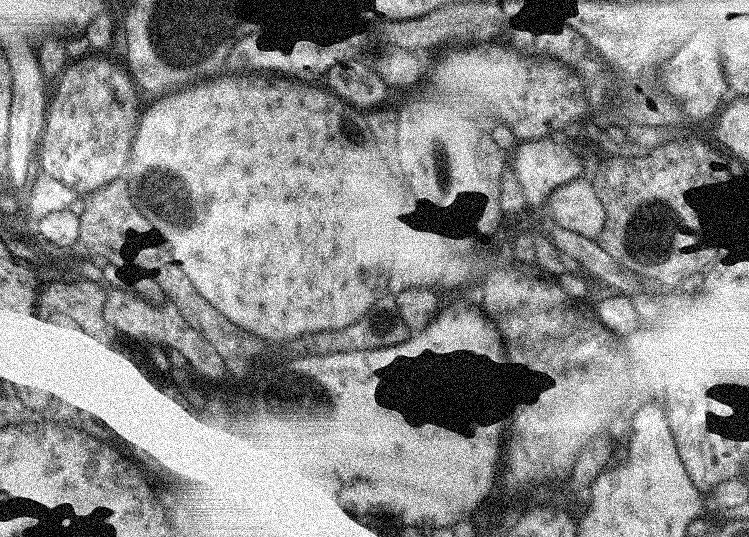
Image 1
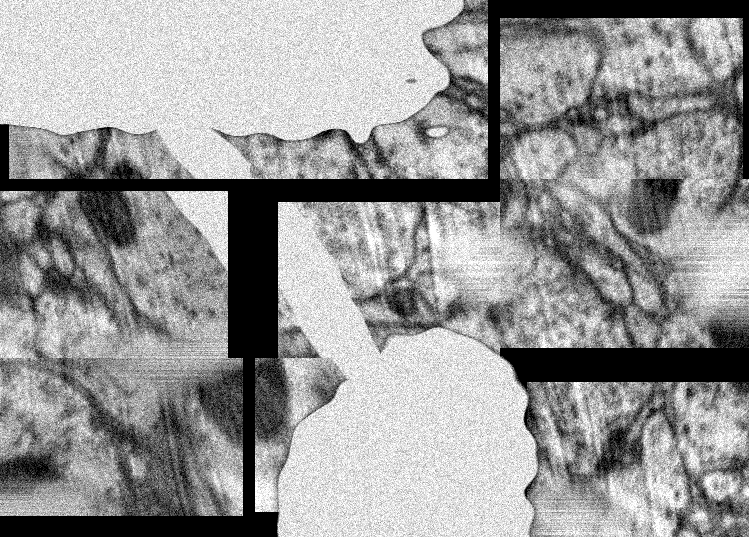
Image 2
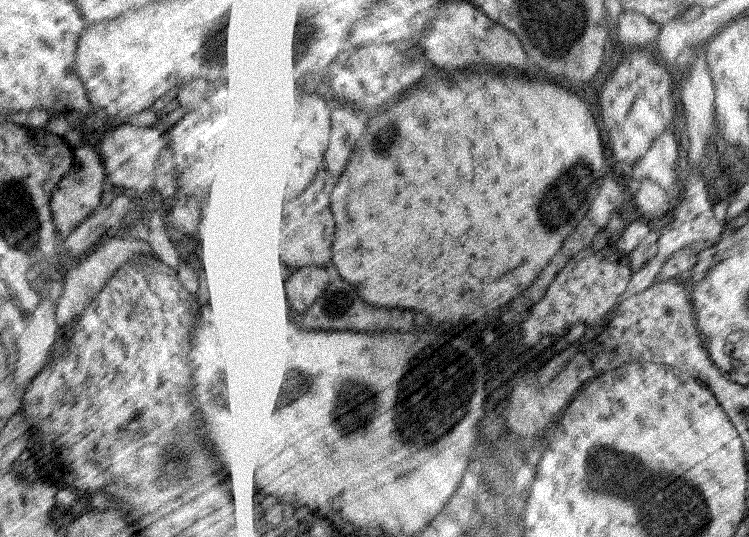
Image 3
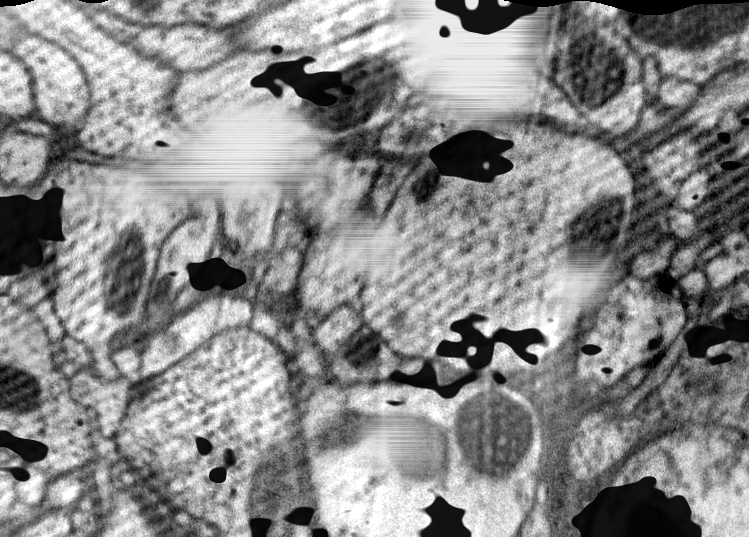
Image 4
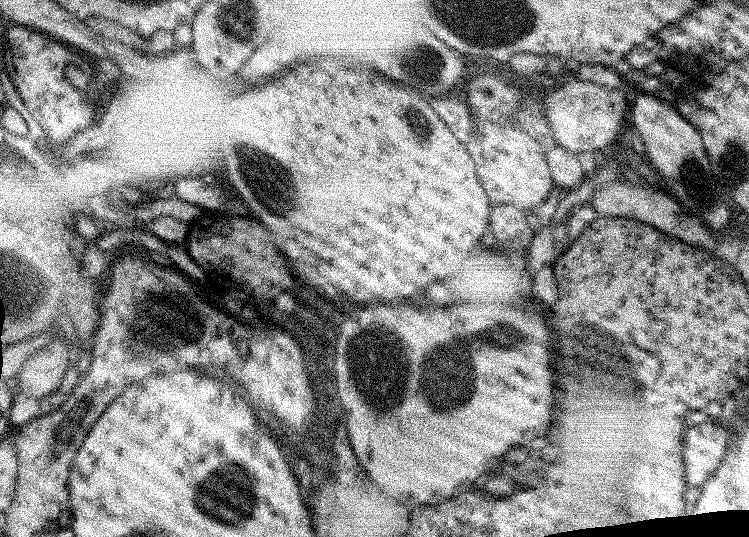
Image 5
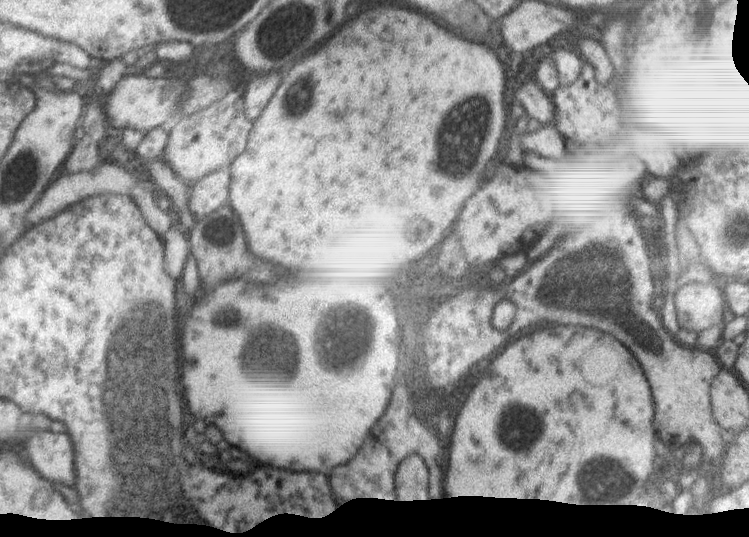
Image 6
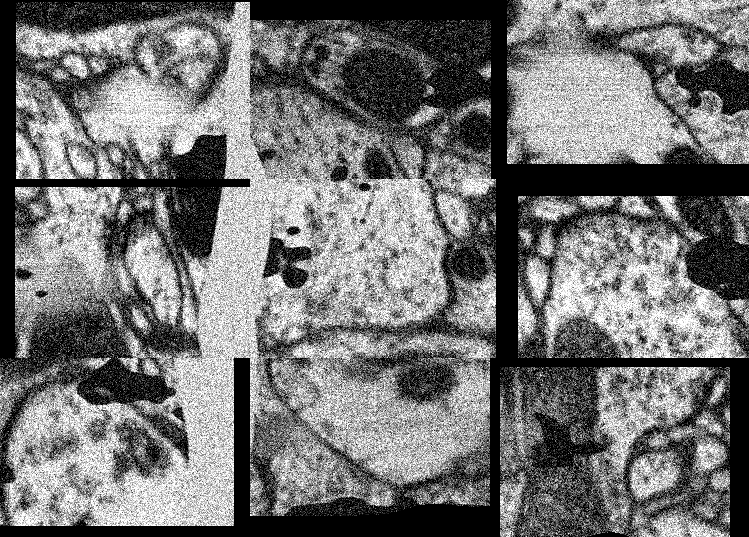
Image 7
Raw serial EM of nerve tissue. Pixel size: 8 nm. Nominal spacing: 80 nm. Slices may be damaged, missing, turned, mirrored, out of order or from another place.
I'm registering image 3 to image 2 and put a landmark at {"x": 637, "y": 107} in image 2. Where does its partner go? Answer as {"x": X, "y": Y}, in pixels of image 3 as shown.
{"x": 38, "y": 111}

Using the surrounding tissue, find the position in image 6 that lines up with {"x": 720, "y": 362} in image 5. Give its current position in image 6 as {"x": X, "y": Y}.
{"x": 27, "y": 374}

